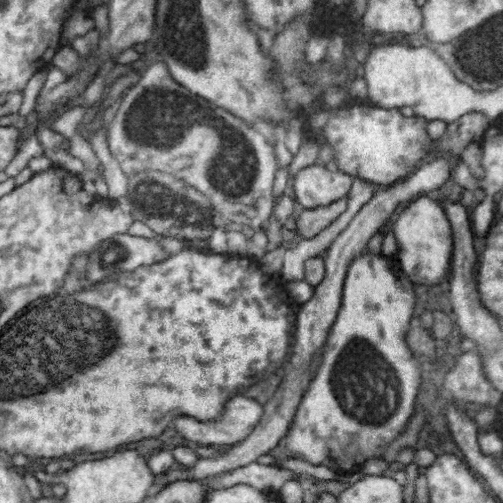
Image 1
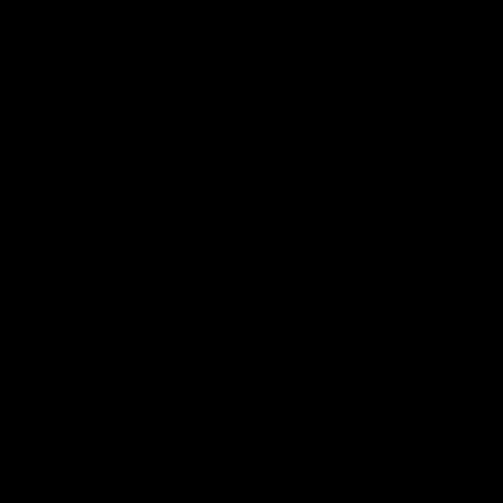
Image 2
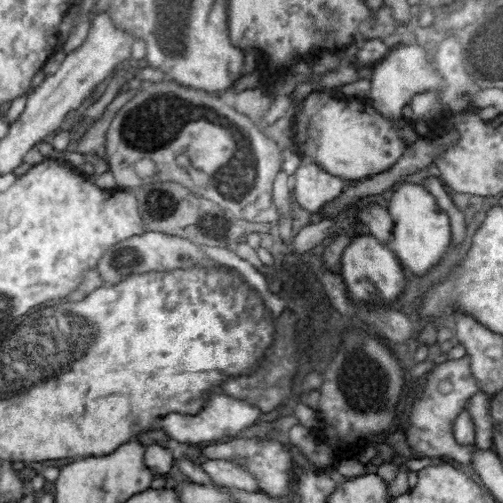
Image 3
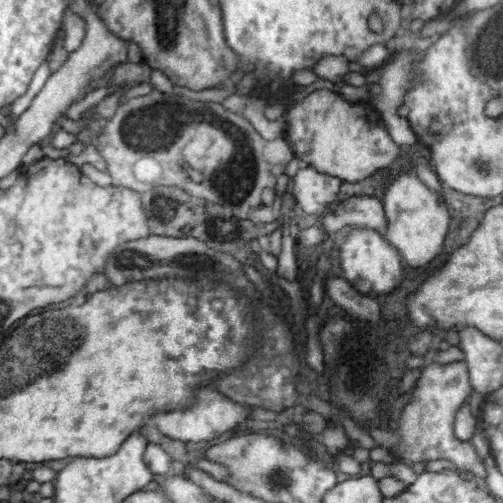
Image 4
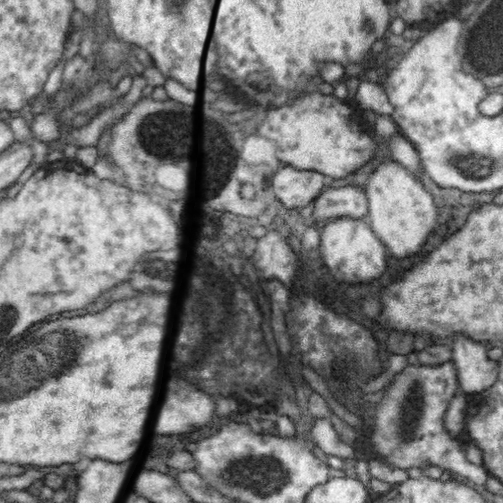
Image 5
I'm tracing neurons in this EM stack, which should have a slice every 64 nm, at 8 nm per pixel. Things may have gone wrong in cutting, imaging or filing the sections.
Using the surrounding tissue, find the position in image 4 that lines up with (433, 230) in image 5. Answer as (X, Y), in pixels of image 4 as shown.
(444, 233)

